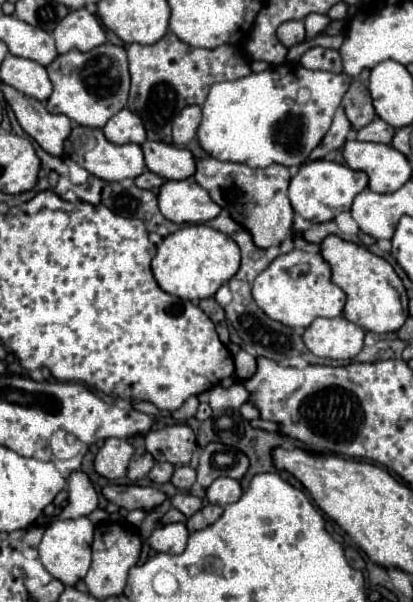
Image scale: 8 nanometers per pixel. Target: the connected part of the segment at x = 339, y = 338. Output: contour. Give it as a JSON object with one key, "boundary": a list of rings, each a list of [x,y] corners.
{"boundary":[[[317,318],[305,332],[305,346],[321,358],[349,360],[363,348],[365,332],[347,318]]]}

